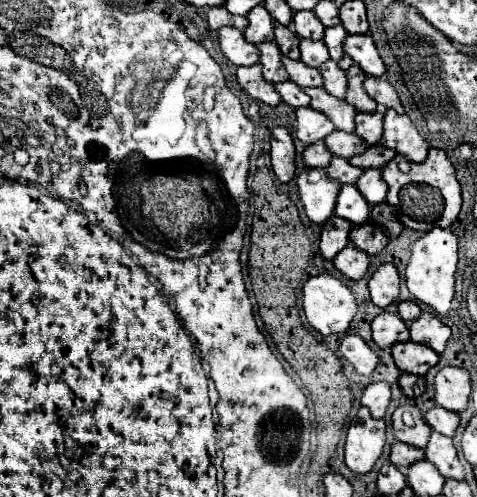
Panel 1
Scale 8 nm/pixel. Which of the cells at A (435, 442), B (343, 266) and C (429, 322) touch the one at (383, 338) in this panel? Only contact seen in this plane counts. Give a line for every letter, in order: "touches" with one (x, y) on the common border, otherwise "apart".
A: apart
B: apart
C: touches (409, 331)

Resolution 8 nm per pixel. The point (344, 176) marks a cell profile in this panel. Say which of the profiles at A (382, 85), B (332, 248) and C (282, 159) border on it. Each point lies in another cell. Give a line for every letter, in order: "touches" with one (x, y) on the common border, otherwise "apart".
A: apart
B: apart
C: apart

